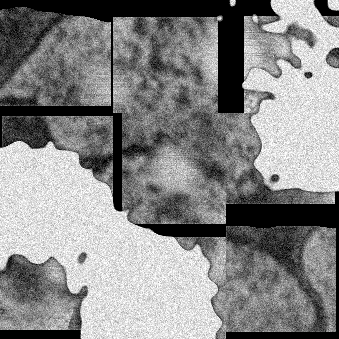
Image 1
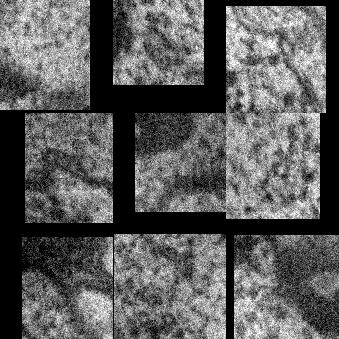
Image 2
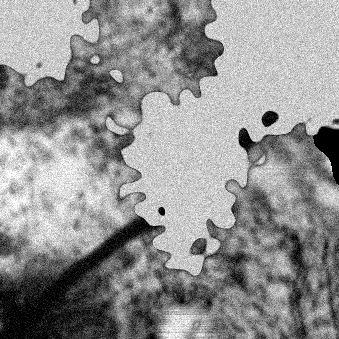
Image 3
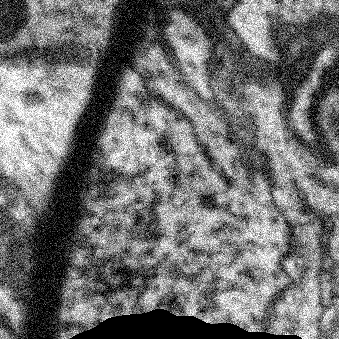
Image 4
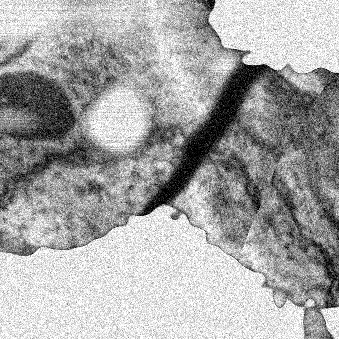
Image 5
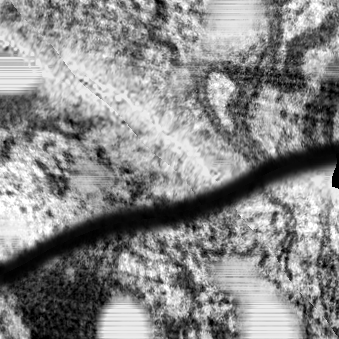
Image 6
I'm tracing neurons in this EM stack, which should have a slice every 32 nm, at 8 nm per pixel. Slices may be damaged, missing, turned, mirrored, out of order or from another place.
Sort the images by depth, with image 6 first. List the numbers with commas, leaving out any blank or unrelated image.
6, 1, 4, 5, 3, 2

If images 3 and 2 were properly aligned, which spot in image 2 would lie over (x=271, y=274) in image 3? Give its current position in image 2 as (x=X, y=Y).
(x=214, y=263)

